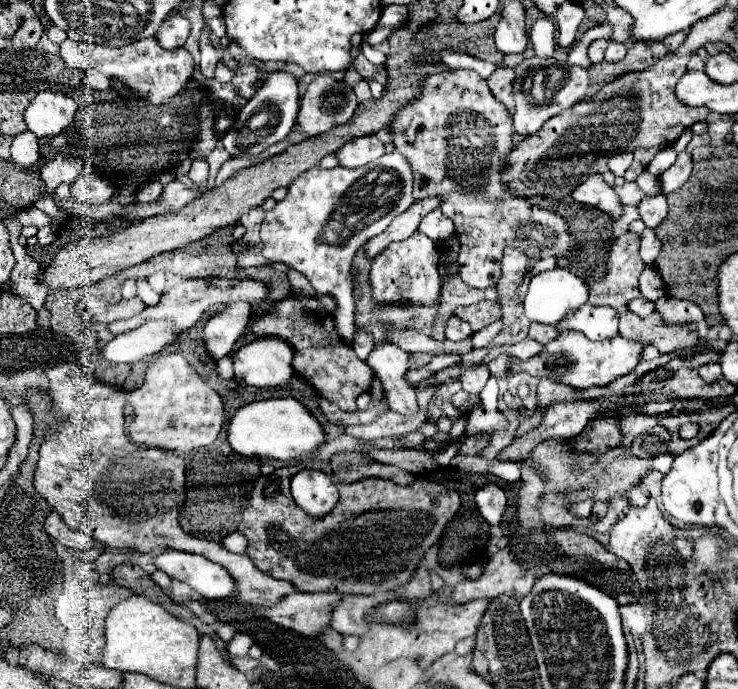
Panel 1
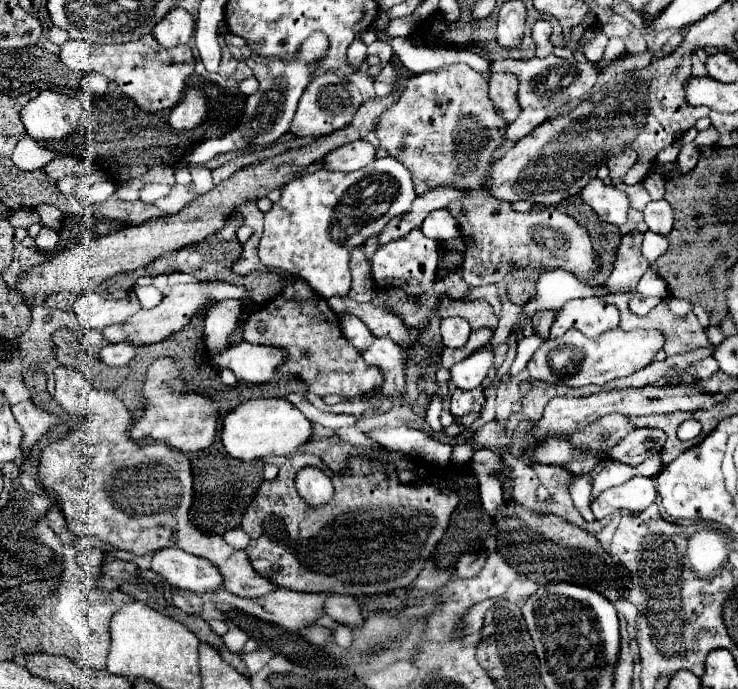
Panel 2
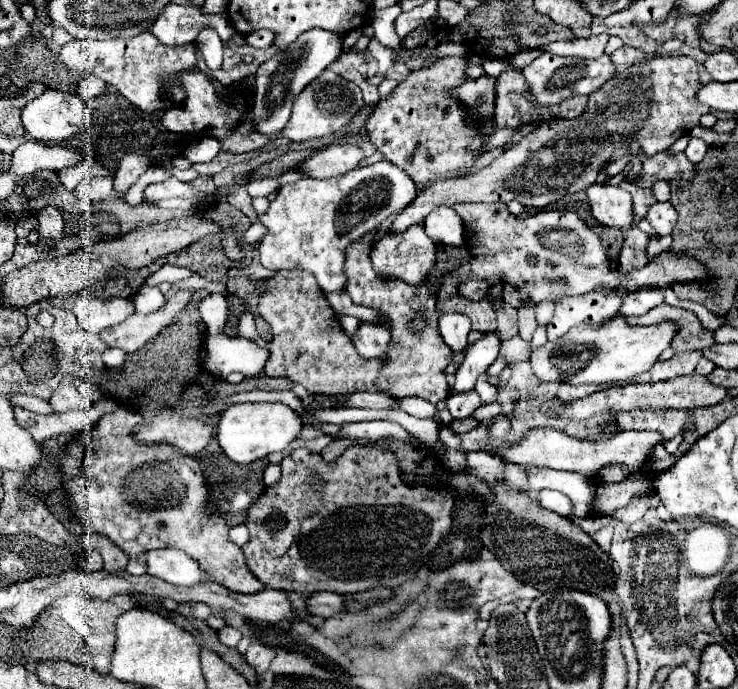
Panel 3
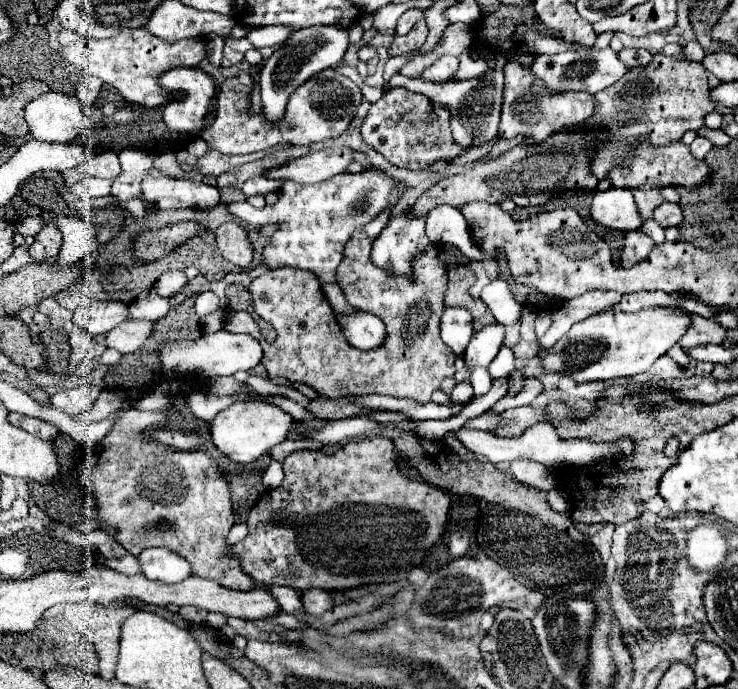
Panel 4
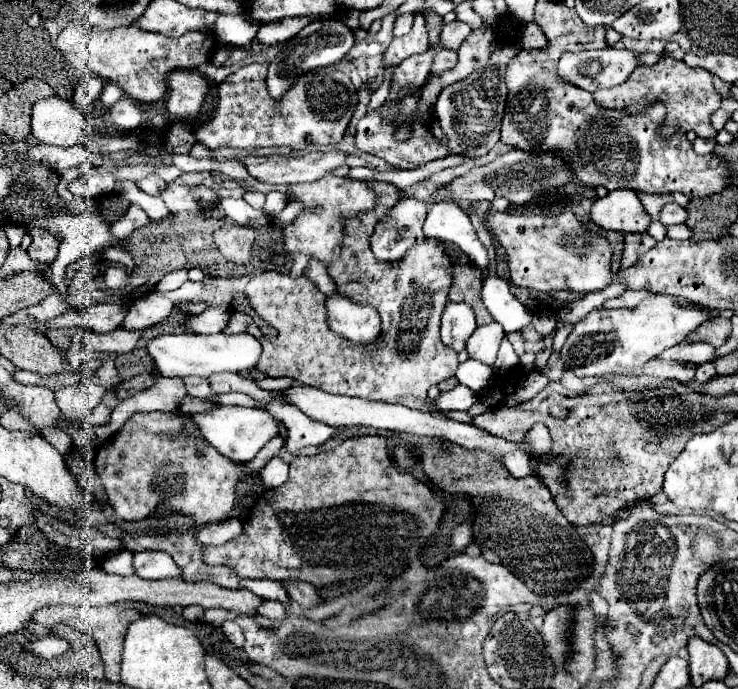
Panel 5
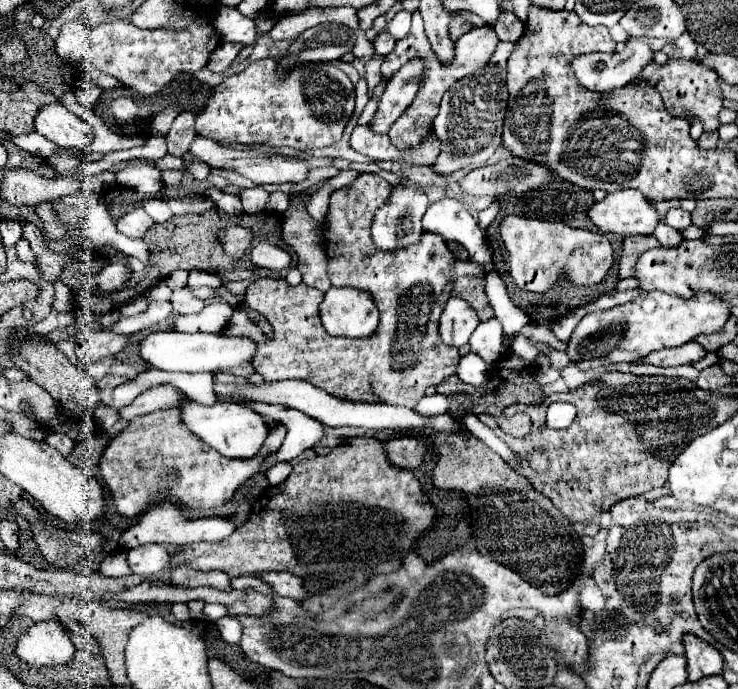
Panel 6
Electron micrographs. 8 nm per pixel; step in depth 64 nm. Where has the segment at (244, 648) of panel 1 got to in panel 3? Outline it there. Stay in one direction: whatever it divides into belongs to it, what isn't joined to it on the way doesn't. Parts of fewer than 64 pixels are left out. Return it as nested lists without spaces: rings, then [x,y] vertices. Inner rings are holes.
[[[224,626],[224,628],[218,632],[218,636],[220,636],[220,640],[222,640],[226,646],[230,646],[230,648],[236,648],[236,644],[238,644],[240,638],[242,638],[240,630],[236,630],[236,628],[232,628],[232,626]]]

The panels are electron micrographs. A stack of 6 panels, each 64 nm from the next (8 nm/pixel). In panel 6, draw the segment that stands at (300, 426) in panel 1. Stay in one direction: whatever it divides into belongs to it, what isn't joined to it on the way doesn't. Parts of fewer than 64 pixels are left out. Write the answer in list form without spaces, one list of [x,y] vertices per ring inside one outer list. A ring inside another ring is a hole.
[[[188,402],[180,408],[180,420],[204,444],[208,444],[210,448],[218,450],[222,456],[228,456],[228,458],[256,456],[256,452],[262,448],[262,442],[268,434],[268,426],[262,422],[260,414],[256,414],[254,410],[242,404],[234,404],[234,402],[218,402],[212,406]]]

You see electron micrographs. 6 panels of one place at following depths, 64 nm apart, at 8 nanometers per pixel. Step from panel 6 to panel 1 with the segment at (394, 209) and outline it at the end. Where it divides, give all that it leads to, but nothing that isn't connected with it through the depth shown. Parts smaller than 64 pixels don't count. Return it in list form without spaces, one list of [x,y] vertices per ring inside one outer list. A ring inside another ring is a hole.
[[[414,232],[410,238],[402,242],[392,242],[384,252],[380,252],[372,260],[370,284],[376,300],[392,300],[398,296],[400,300],[420,302],[420,304],[436,304],[440,302],[440,274],[438,274],[438,252],[434,242]]]

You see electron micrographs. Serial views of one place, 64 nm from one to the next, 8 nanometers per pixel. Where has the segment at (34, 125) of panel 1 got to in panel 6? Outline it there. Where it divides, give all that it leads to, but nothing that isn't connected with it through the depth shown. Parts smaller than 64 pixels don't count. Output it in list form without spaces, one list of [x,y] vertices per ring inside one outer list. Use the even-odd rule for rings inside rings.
[[[60,102],[42,108],[34,124],[42,136],[62,148],[78,148],[86,152],[94,140],[90,126],[76,114],[68,112]]]

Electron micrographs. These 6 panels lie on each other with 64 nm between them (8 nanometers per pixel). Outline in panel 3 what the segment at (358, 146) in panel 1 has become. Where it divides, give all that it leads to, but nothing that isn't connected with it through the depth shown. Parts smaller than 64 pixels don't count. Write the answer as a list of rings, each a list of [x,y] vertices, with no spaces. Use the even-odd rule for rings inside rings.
[[[340,144],[340,146],[328,146],[310,158],[302,160],[296,170],[304,174],[304,178],[332,178],[338,174],[344,174],[348,170],[354,170],[362,162],[362,150],[352,144]]]

